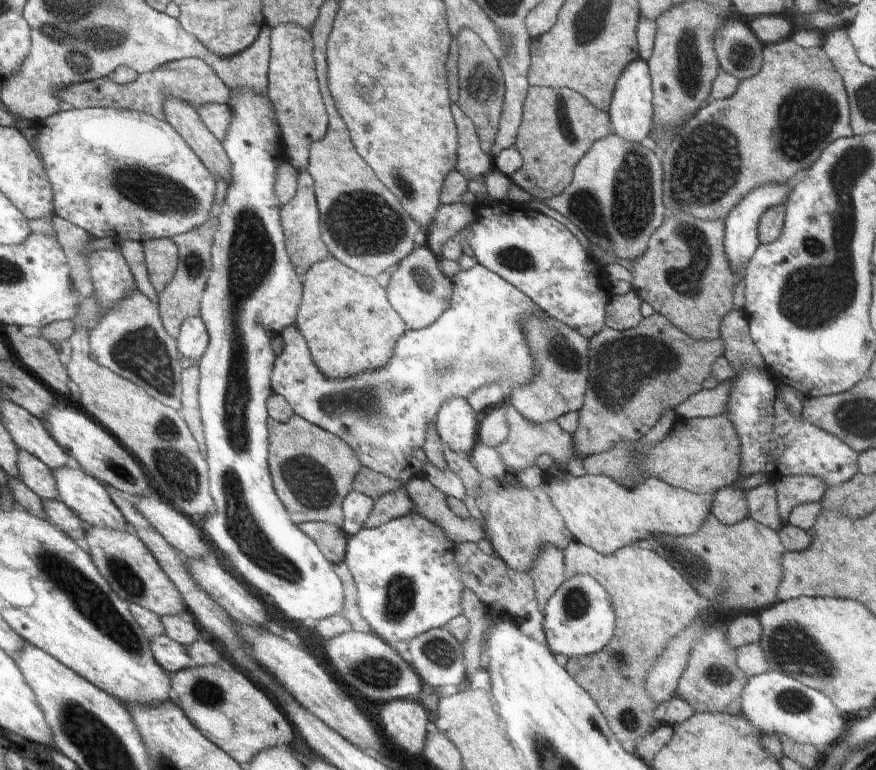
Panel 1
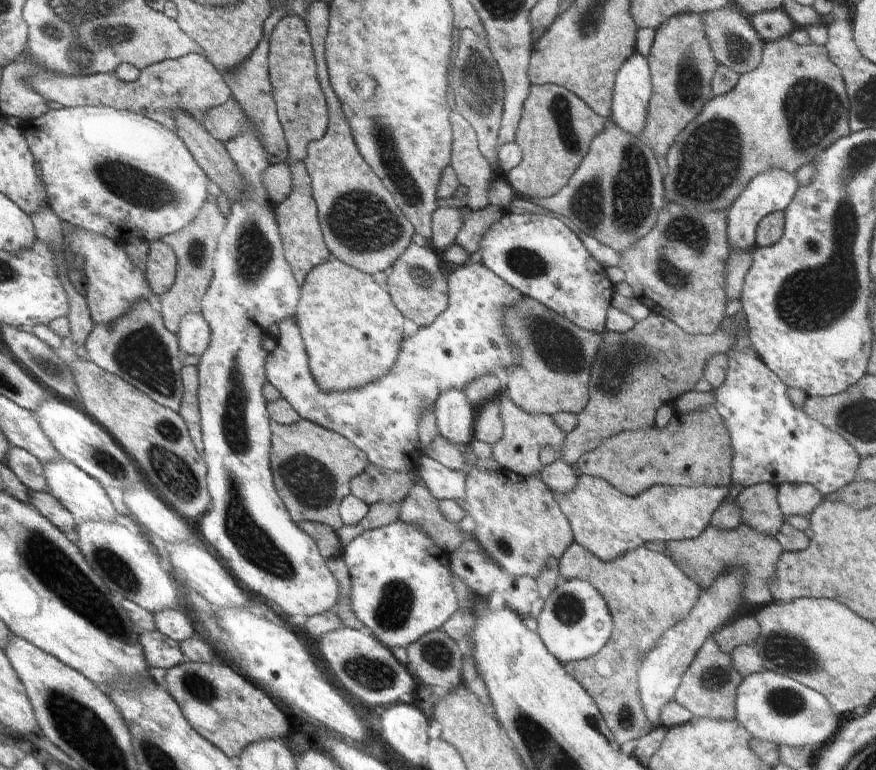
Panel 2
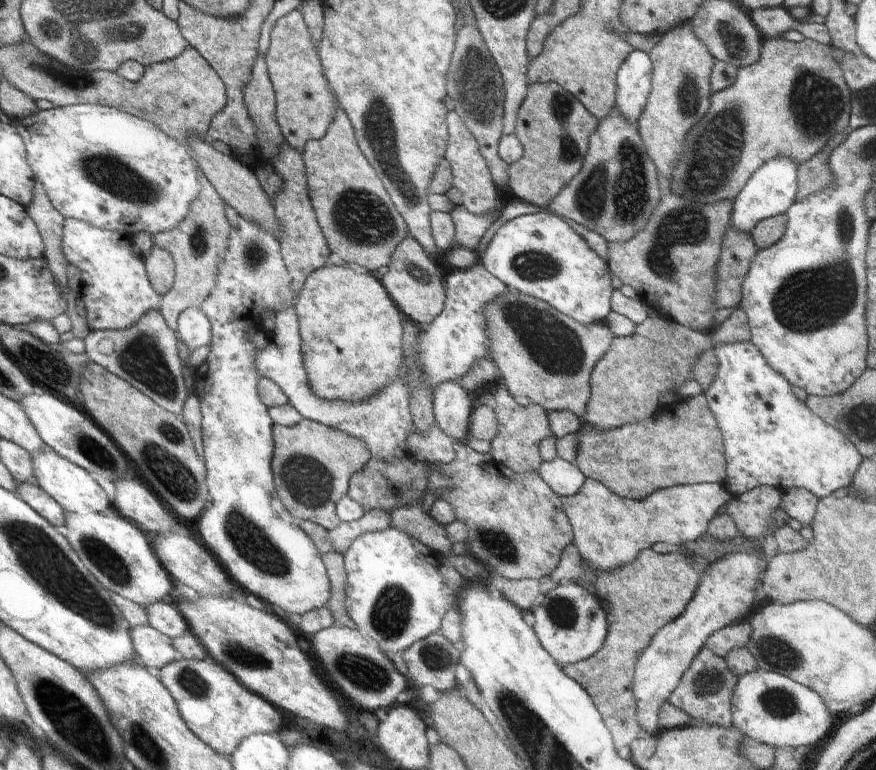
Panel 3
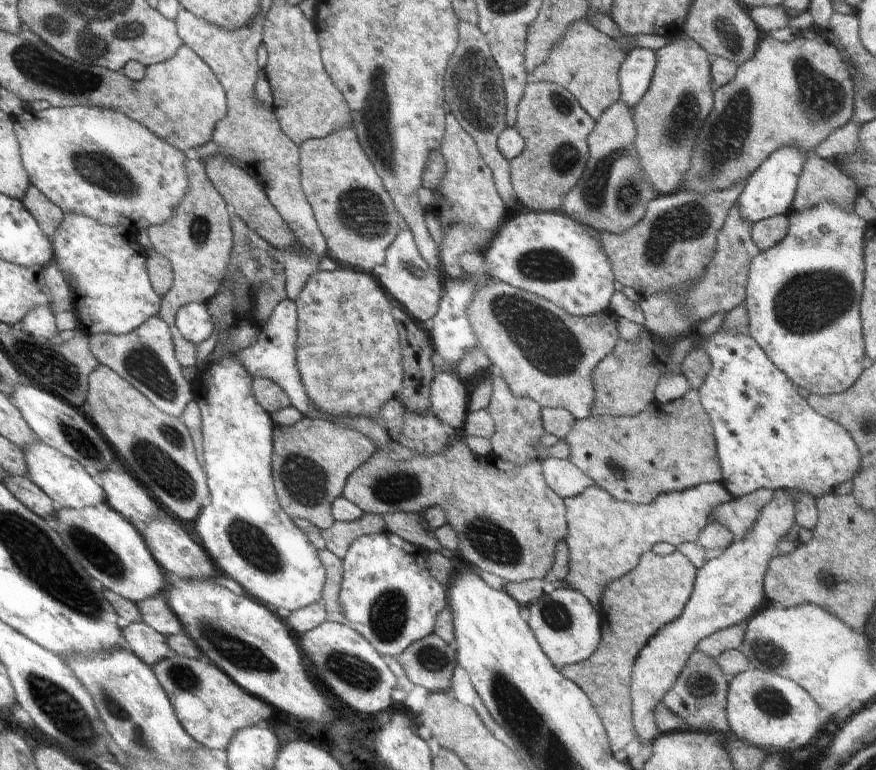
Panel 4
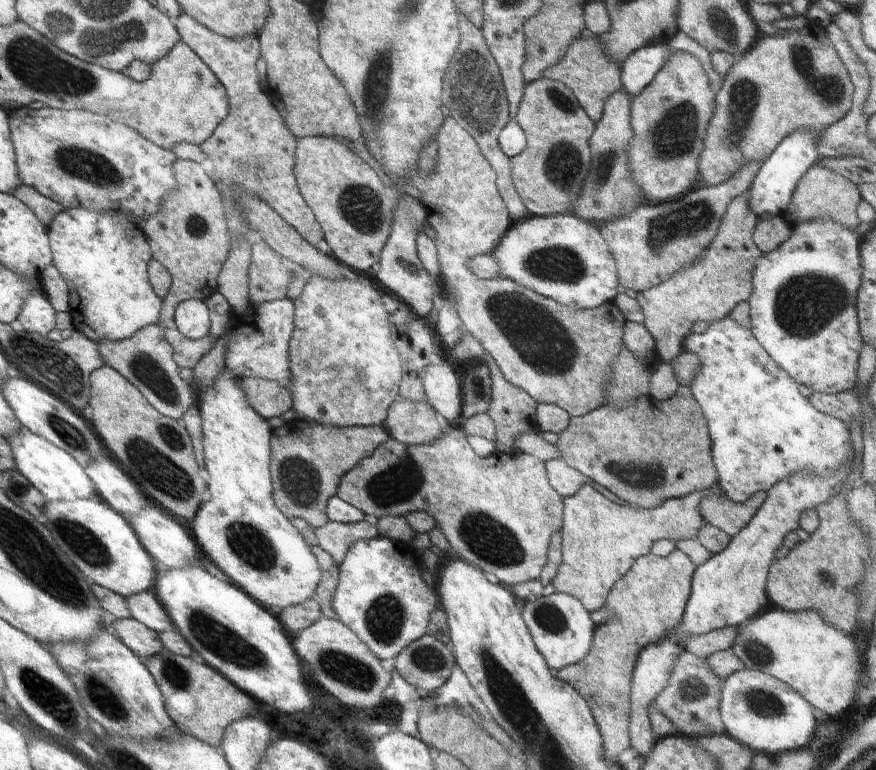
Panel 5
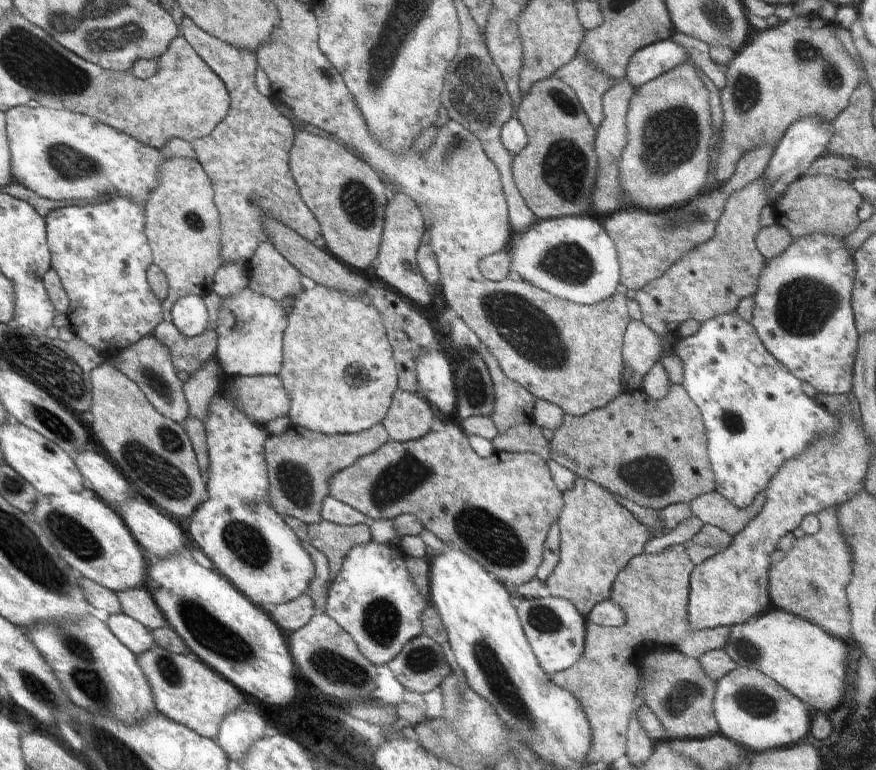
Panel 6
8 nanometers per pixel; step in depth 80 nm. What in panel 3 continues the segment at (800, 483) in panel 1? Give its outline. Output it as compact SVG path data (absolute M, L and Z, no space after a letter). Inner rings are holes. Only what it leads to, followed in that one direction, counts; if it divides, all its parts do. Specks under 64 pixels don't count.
M788 488L782 491L780 507L788 517L810 527L814 522L818 498L804 488Z

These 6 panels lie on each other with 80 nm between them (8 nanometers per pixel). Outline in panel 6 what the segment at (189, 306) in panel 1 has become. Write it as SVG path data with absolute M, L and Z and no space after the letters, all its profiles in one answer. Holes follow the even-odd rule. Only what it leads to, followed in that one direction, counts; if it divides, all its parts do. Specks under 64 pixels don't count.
M171 158L164 160L162 166L160 166L160 184L150 192L147 202L147 223L146 223L146 236L149 241L149 245L152 253L153 263L160 268L162 274L167 278L169 291L164 303L161 303L164 310L164 315L169 319L170 310L173 304L180 298L180 296L196 294L200 297L204 297L206 294L212 292L211 287L213 284L213 276L216 271L221 267L222 260L220 260L220 217L218 214L218 209L214 204L214 191L212 190L212 185L210 184L210 179L206 176L202 165L194 158Z

